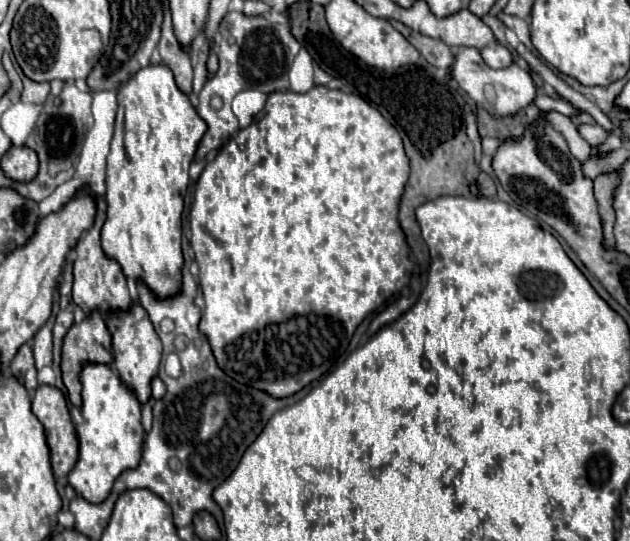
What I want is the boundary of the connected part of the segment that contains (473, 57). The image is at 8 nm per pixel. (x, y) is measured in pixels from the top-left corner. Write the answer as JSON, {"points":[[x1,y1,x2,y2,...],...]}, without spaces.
{"points":[[455,48,455,62,451,66,453,78,459,84,463,92,477,104,481,104,489,114,493,116,507,116,513,114,525,106,529,106,535,98,535,82,527,70,523,70,517,64,511,64,509,68,493,70,489,68,483,58,479,56,477,48]]}

